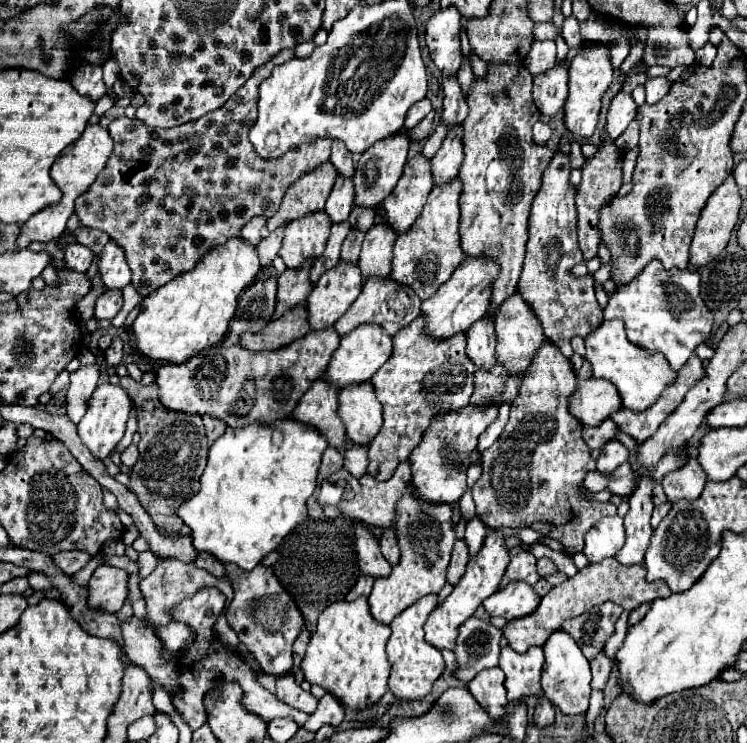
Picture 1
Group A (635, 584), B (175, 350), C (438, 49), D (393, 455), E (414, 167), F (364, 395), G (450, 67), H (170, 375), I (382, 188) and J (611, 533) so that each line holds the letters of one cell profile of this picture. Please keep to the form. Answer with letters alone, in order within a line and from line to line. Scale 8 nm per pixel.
A
B
C G
D
E
F
H
I
J

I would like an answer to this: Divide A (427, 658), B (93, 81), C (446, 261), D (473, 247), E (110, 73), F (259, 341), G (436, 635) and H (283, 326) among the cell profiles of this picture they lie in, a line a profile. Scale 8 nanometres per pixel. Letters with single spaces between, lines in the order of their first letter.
A
B
C
D
E
F H
G

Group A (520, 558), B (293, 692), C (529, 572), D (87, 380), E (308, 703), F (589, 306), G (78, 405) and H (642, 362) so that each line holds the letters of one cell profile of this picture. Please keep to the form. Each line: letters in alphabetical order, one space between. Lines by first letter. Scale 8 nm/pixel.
A C
B E
D G
F
H

